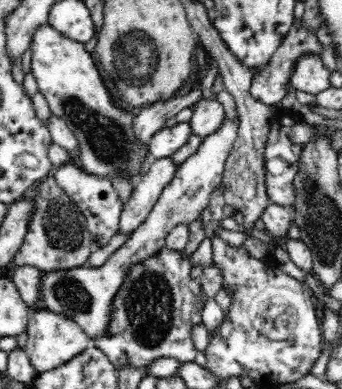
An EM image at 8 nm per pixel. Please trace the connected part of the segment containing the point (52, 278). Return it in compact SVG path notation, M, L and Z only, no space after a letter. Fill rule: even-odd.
M226 118L223 125L205 136L197 153L188 157L177 166L175 177L163 187L159 199L153 209L148 213L147 219L135 231L132 231L129 239L115 250L99 268L89 265L81 268L58 270L42 274L41 308L52 313L62 314L64 317L75 321L84 333L91 339L99 339L107 333L107 325L111 323L111 303L117 291L121 289L123 281L127 279L127 273L141 260L156 254L163 246L167 234L179 224L188 225L199 219L204 209L209 206L209 197L222 183L224 167L233 143L238 136L237 118Z

